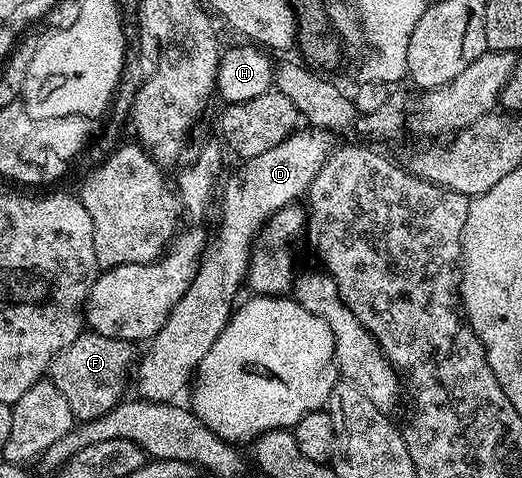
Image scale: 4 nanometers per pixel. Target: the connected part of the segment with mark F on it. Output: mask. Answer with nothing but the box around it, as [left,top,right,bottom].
[47,330,138,421]

